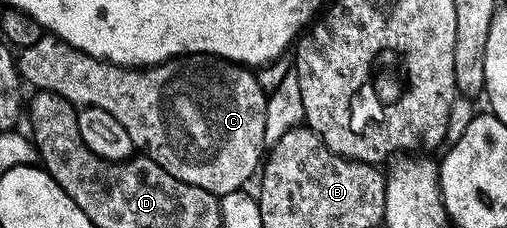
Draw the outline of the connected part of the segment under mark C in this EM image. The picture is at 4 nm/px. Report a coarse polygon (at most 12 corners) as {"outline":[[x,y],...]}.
{"outline":[[57,37],[19,77],[104,109],[140,155],[210,194],[264,161],[254,69],[185,54],[114,66]]}

